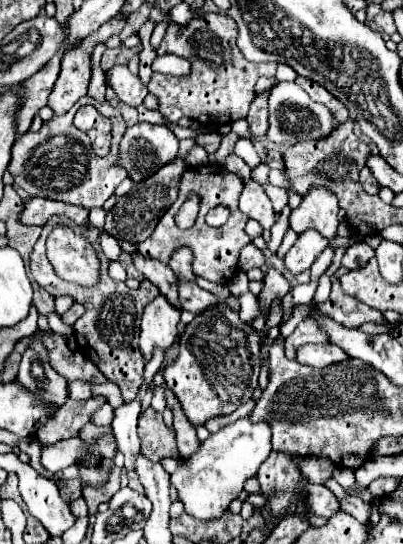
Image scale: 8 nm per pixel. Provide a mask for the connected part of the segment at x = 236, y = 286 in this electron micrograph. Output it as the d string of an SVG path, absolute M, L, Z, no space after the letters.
M244 272L236 273L235 278L233 277L231 280L227 282L227 286L231 292L231 294L235 296L239 296L245 292L248 292L248 283L249 279Z

